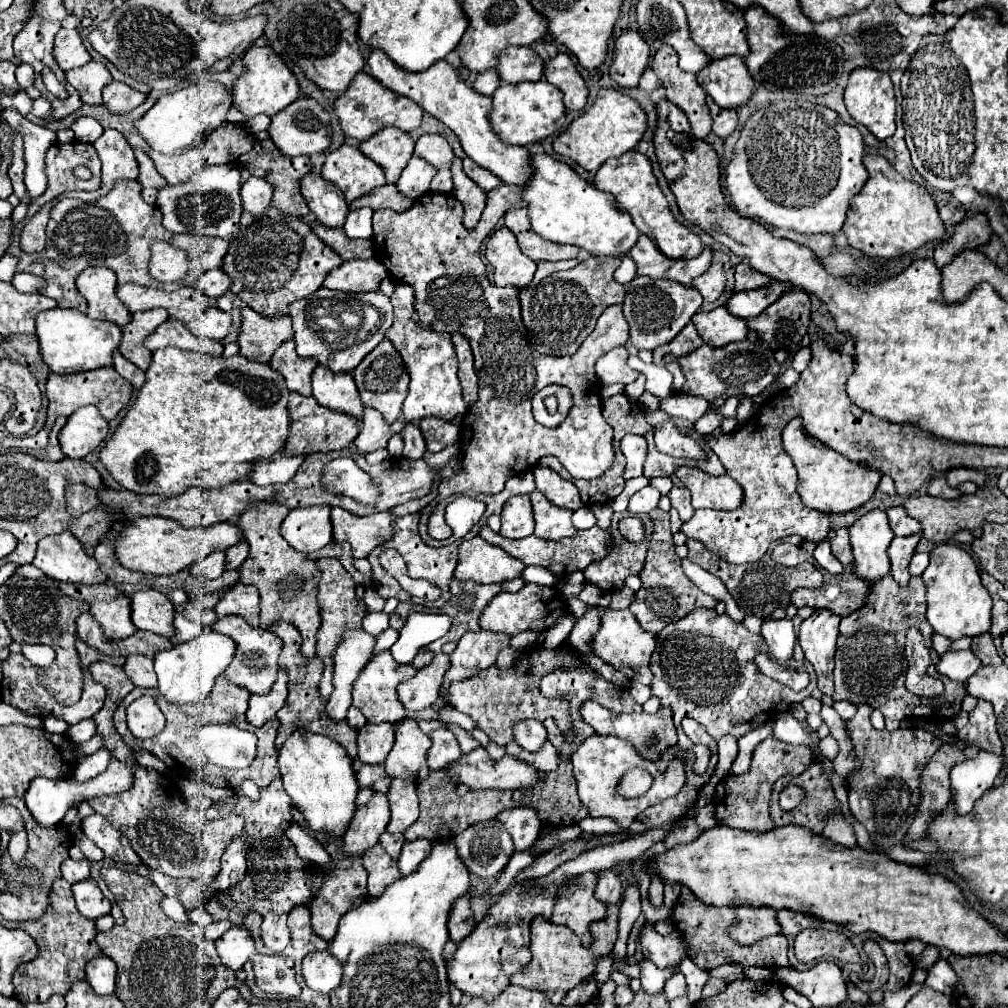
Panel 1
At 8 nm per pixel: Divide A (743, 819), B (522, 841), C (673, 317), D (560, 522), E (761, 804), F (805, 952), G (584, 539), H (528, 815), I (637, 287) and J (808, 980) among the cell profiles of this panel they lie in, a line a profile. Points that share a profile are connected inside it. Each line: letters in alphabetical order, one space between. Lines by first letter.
A E
B H
C I
D
F
G
J

